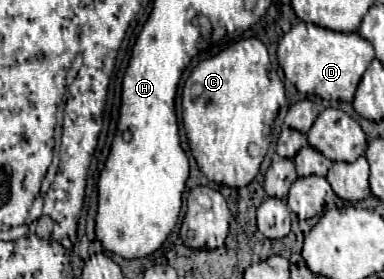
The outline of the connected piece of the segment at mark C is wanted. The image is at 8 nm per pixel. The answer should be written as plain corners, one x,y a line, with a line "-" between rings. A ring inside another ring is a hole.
243,38
221,50
217,56
201,60
183,88
183,126
189,148
207,180
231,188
247,186
259,172
259,166
271,144
271,126
277,118
279,106
285,102
285,88
271,68
267,48
257,38

